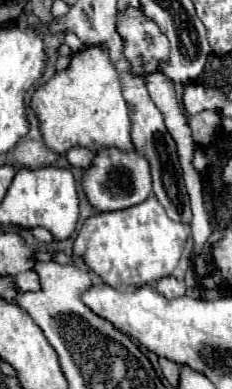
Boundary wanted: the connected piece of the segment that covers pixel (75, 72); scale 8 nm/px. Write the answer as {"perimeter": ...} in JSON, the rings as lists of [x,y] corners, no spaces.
{"perimeter":[[[87,48],[81,54],[73,54],[71,68],[57,72],[43,88],[35,90],[31,106],[37,112],[45,144],[57,154],[65,154],[71,146],[87,146],[93,152],[101,146],[133,150],[129,110],[121,96],[119,76],[105,50]]]}

